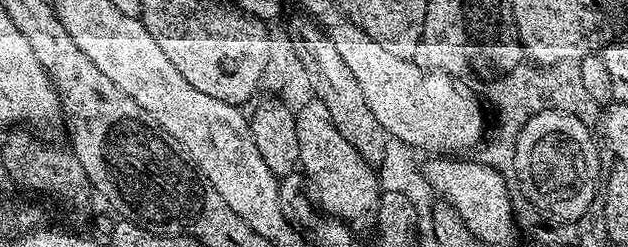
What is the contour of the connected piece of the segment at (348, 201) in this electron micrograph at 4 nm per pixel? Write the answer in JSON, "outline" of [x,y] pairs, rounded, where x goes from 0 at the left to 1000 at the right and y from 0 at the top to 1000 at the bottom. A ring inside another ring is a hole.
{"outline":[[[489,401],[481,429],[473,429],[468,478],[471,482],[471,563],[478,579],[478,684],[490,737],[492,761],[502,765],[497,798],[505,842],[527,862],[551,903],[576,895],[583,874],[594,866],[602,838],[605,794],[604,704],[597,672],[588,668],[535,530],[535,498],[529,498],[527,453],[516,433],[513,409]]]}

